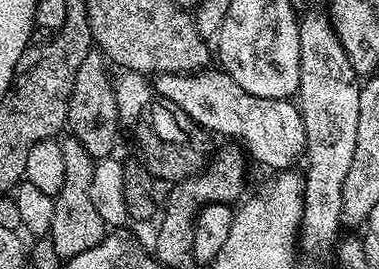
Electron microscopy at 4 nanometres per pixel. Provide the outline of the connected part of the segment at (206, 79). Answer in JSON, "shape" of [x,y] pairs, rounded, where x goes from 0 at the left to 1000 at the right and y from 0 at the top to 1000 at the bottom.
{"shape":[[[541,253],[501,275],[414,275],[406,290],[409,346],[430,375],[499,424],[551,502],[594,498],[602,520],[628,513],[631,539],[652,561],[662,599],[668,587],[710,617],[710,636],[778,621],[789,587],[794,599],[810,535],[807,476],[784,383],[757,364],[691,368],[662,353],[586,257],[559,257]]]}

